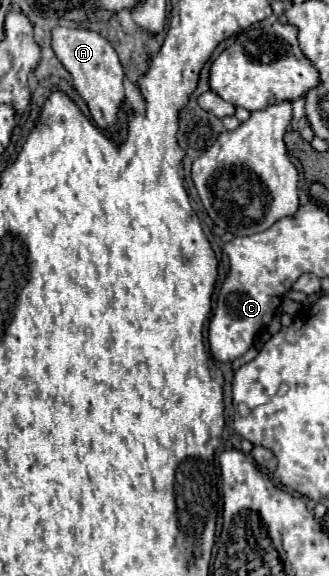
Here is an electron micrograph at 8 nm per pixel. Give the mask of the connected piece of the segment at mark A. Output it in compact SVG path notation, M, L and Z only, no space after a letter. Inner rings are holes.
M56 26L52 30L52 48L58 56L58 60L64 64L64 68L70 72L72 82L80 96L86 100L92 118L100 128L114 130L116 126L116 114L120 110L120 104L124 100L124 70L120 66L120 60L110 46L110 42L100 36L98 32L84 30L84 28L62 28Z

